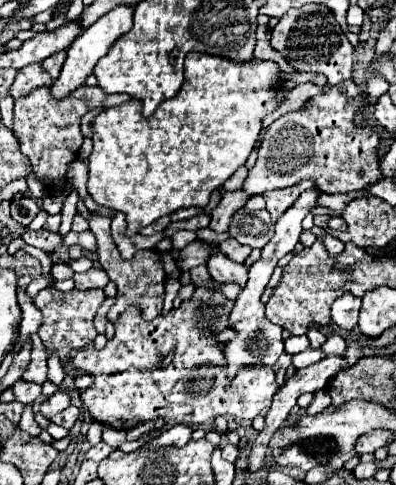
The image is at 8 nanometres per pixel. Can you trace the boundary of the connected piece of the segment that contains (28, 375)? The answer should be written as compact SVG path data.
M36 333L30 337L30 341L32 341L32 357L30 357L28 369L22 373L22 381L42 385L46 381L46 371L48 371L48 367L46 367L46 347L42 345L42 341Z

